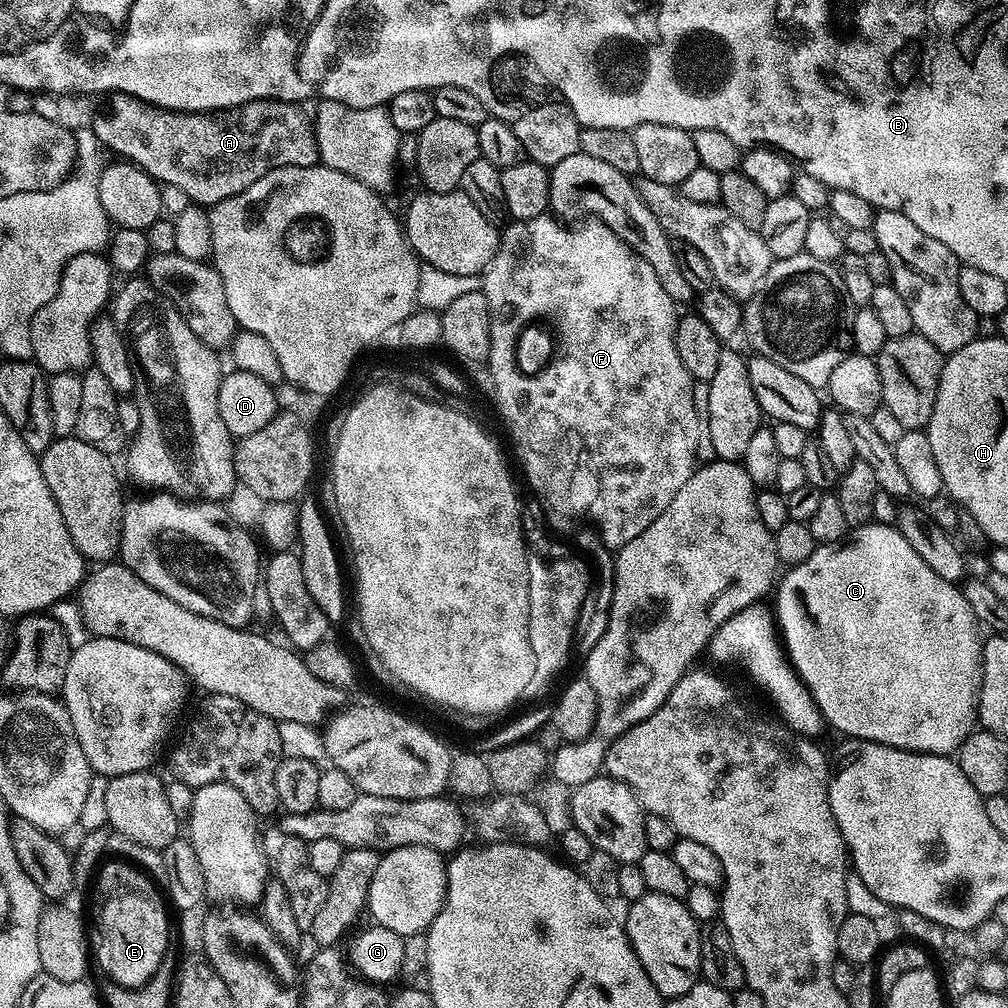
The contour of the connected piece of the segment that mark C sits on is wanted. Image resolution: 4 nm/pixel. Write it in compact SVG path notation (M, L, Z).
M869 522L849 531L844 539L833 544L817 544L814 554L801 564L793 564L788 572L779 577L774 588L774 615L778 635L783 643L788 661L804 685L810 690L818 710L824 715L824 723L829 729L837 728L844 738L869 740L886 746L901 748L907 752L927 752L929 756L948 756L955 753L968 733L973 731L976 719L976 704L980 700L980 671L982 662L981 629L970 602L966 602L963 591L957 585L946 582L918 558L914 546L906 542L899 527Z

